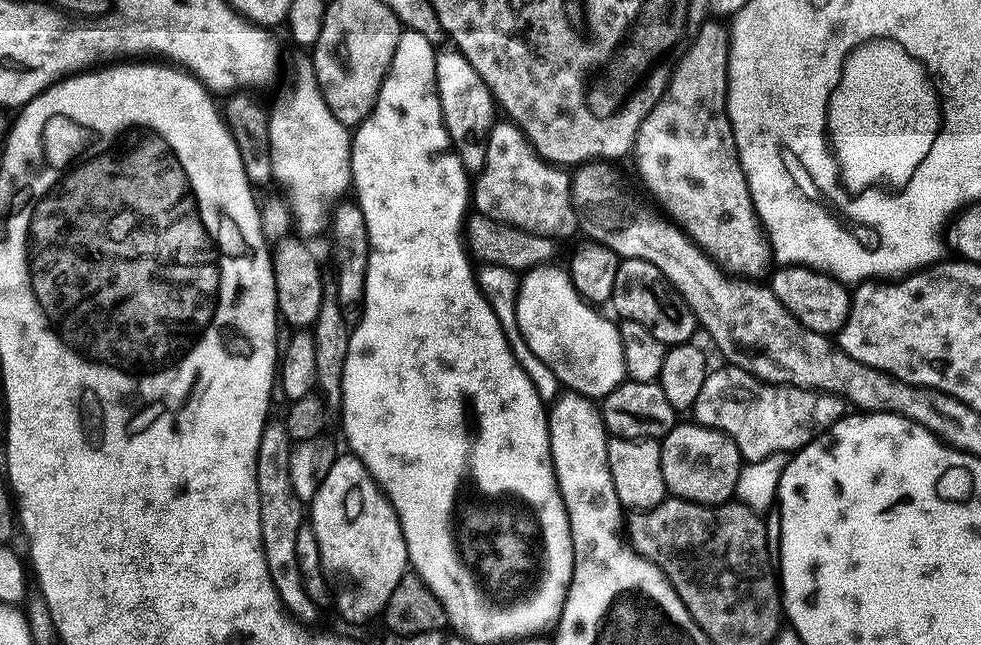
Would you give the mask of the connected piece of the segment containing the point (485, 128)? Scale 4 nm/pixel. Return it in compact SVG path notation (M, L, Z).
M449 50L441 51L436 57L436 93L440 95L444 128L448 132L448 139L456 157L459 158L465 172L479 174L486 162L488 132L494 123L494 97L491 90L486 86L486 82L482 82L478 70L470 66L470 62L462 53Z

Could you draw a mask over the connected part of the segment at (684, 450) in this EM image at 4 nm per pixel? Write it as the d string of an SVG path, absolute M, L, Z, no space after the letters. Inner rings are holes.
M677 422L660 440L662 454L662 478L668 492L677 500L689 500L695 504L727 504L735 497L742 457L738 446L726 434L713 428L704 428L695 422Z

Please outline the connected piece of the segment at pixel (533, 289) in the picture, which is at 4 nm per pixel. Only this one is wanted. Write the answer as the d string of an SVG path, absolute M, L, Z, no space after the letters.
M541 266L523 273L516 298L520 333L526 346L550 365L557 381L563 387L565 384L569 393L586 396L593 402L603 401L626 379L620 329L606 317L588 312L589 305L576 291L571 275L565 269L563 272L552 267Z

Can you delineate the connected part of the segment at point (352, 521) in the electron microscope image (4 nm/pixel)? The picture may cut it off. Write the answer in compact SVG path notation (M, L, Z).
M351 454L337 455L326 478L322 478L322 486L318 486L310 501L310 526L314 530L318 546L320 571L323 579L328 579L328 584L332 587L337 614L352 624L360 624L371 616L379 617L390 594L394 594L394 586L398 586L400 579L409 571L408 547L392 503L380 491L380 485L372 479L372 473L361 462L360 457Z

